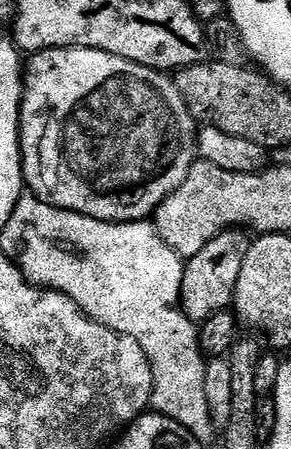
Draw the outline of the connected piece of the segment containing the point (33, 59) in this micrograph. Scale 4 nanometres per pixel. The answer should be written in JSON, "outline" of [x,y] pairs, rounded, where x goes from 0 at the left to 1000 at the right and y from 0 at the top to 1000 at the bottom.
{"outline":[[[179,107],[117,116],[96,127],[72,209],[72,390],[82,416],[175,459],[227,463],[237,472],[268,472],[299,486],[385,499],[512,490],[553,452],[636,403],[656,370],[680,354],[680,292],[680,269],[649,252],[649,238],[629,227],[605,176],[591,167],[509,151],[478,138],[450,138],[436,129],[409,129],[395,120],[368,120],[354,111],[309,107]]]}

